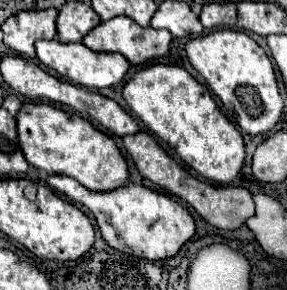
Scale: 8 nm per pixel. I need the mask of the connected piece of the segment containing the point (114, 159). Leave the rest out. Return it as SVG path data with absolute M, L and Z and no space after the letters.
M24 103L16 121L26 161L48 175L68 175L90 191L114 191L128 183L128 165L114 139L80 115L72 117L48 103Z

